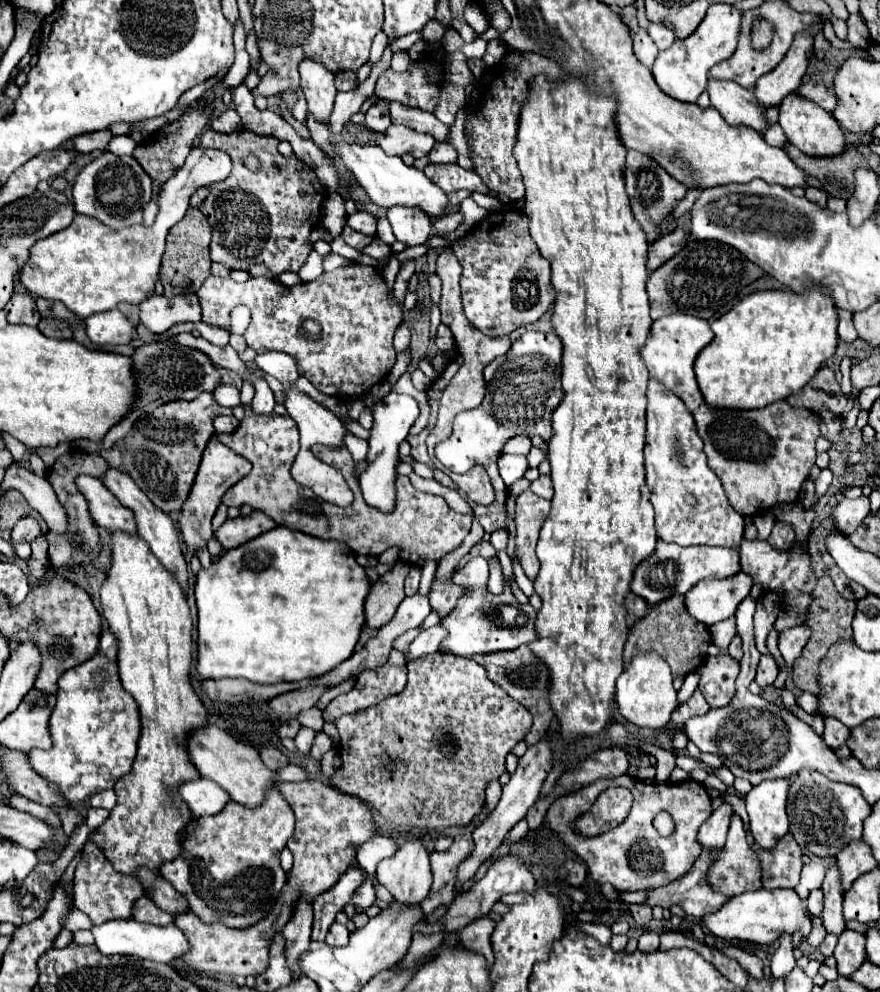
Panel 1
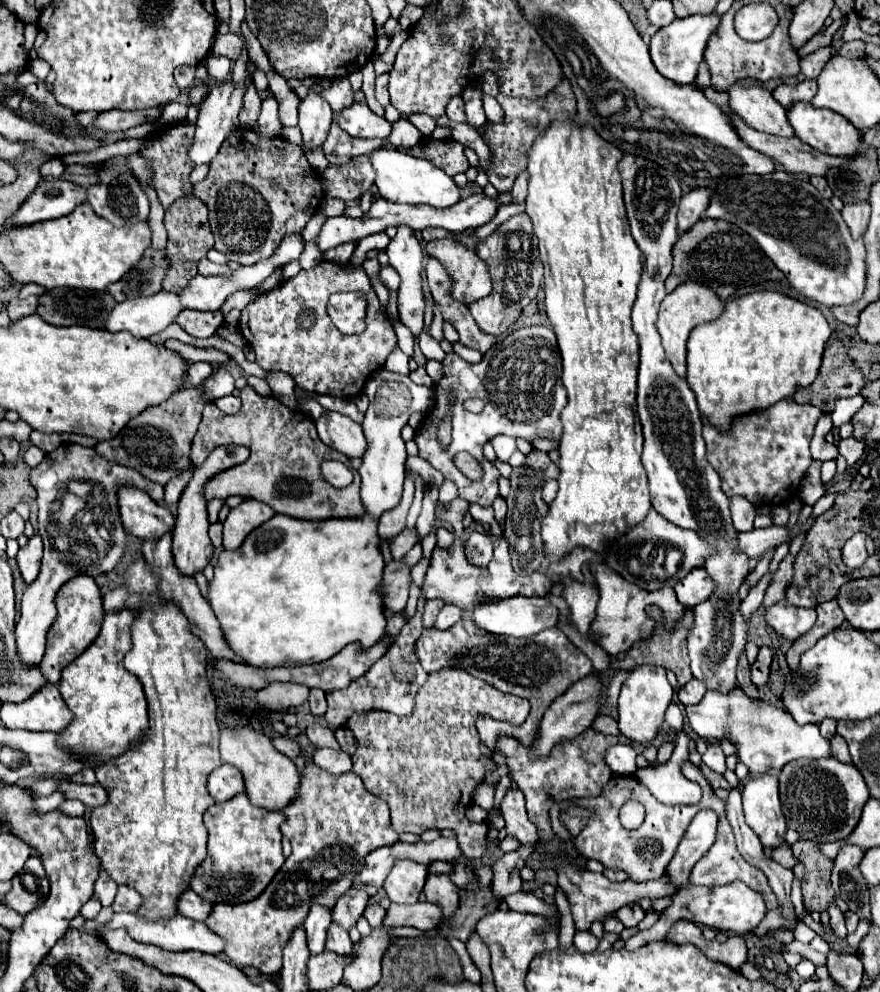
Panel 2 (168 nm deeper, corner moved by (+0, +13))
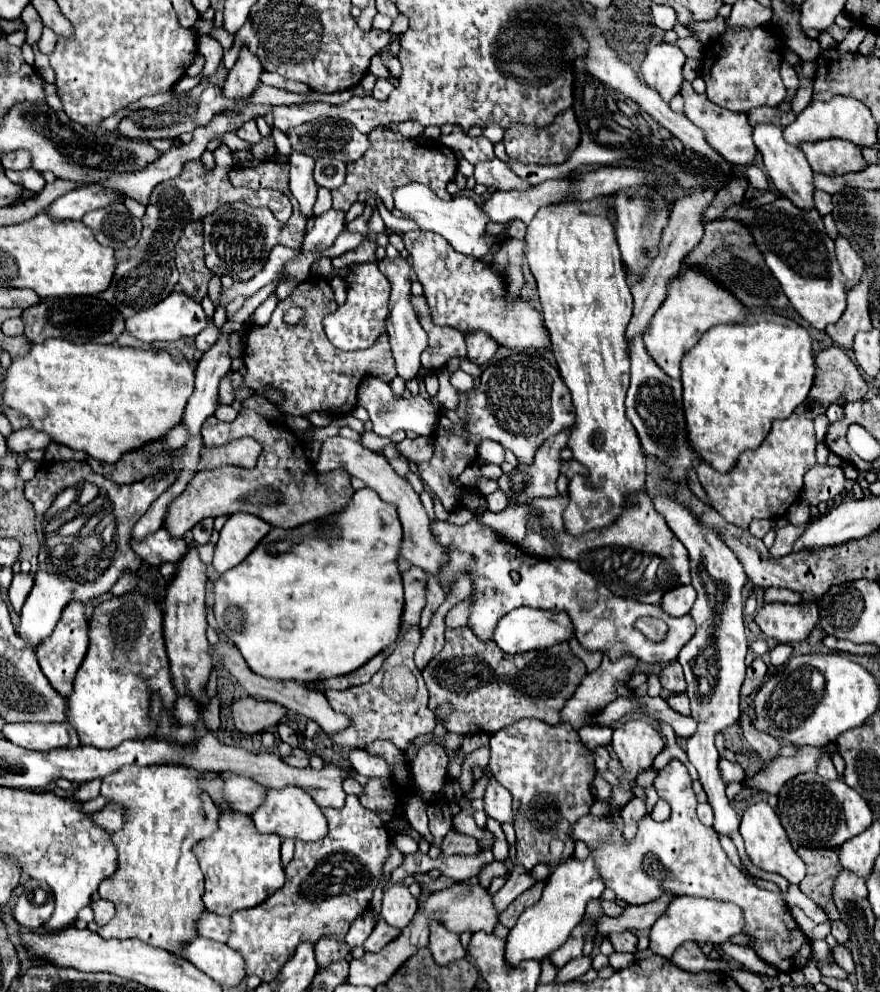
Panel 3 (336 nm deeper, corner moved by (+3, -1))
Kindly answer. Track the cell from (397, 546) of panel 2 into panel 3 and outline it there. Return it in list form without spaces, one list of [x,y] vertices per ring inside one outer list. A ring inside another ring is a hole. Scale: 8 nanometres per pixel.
[[[336,435],[336,437],[328,437],[322,443],[320,459],[316,461],[314,469],[320,471],[320,473],[328,473],[328,471],[334,471],[334,469],[344,469],[352,477],[362,479],[366,483],[366,487],[374,489],[380,495],[382,501],[394,503],[396,509],[398,509],[402,527],[404,527],[404,541],[402,541],[402,551],[400,551],[402,557],[406,557],[412,565],[422,567],[428,575],[432,575],[440,581],[440,567],[444,567],[444,563],[448,561],[448,553],[444,551],[444,547],[440,547],[440,543],[436,543],[436,537],[432,535],[432,529],[430,529],[430,519],[424,511],[424,505],[422,505],[418,493],[410,487],[410,483],[404,477],[400,477],[390,467],[390,463],[386,461],[384,455],[366,449],[356,441],[350,441],[350,439],[344,439],[340,435]]]

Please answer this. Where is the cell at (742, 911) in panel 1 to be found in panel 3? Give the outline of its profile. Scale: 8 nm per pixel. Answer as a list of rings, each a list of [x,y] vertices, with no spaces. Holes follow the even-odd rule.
[[[674,897],[668,903],[666,913],[650,927],[650,949],[656,955],[670,957],[676,951],[676,947],[680,947],[686,941],[720,945],[726,943],[732,935],[740,933],[742,927],[744,927],[742,911],[734,903],[696,899],[696,897]]]

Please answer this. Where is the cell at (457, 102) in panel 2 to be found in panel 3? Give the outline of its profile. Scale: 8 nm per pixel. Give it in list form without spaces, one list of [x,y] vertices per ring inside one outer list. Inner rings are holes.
[[[454,127],[454,131],[446,137],[442,137],[444,145],[452,147],[454,151],[460,151],[464,155],[464,159],[472,165],[480,163],[480,161],[488,161],[494,159],[494,145],[490,143],[490,139],[486,137],[468,137],[462,133],[460,127]]]

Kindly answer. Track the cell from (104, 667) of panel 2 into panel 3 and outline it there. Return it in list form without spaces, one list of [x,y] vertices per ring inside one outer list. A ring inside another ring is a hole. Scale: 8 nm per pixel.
[[[126,593],[116,599],[98,603],[88,621],[90,645],[86,657],[74,679],[74,693],[68,697],[68,723],[78,731],[78,737],[84,745],[92,745],[98,749],[114,749],[126,739],[144,739],[156,731],[156,723],[150,717],[150,691],[158,693],[164,707],[172,707],[176,701],[176,691],[172,685],[170,663],[164,647],[162,627],[164,615],[162,609],[156,607],[146,595]]]

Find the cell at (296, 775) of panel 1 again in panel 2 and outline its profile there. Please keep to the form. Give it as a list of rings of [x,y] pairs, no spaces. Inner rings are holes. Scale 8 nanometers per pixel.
[[[317,749],[317,755],[313,757],[319,769],[325,769],[329,773],[347,773],[351,769],[351,757],[345,751],[335,749]]]

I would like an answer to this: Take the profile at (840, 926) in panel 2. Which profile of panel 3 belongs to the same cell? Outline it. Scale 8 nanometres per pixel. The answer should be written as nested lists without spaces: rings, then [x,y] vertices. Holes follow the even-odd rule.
[[[836,945],[836,947],[834,947],[834,959],[836,959],[836,963],[838,963],[848,975],[854,973],[854,961],[852,961],[850,949],[846,949],[846,947],[842,947],[842,945]]]

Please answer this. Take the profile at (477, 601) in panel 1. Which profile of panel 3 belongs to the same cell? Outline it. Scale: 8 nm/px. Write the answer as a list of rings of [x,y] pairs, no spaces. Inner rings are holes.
[[[530,607],[514,609],[510,615],[500,619],[494,631],[496,645],[506,653],[526,653],[532,649],[548,649],[556,643],[570,641],[572,637],[574,637],[574,627],[566,613],[550,613],[542,609],[530,609]]]

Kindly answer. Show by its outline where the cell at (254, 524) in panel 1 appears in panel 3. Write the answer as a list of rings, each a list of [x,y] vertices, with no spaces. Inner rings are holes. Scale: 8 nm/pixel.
[[[248,513],[230,515],[214,547],[214,561],[212,561],[214,569],[218,573],[224,573],[242,563],[270,529],[272,527],[262,519],[256,519],[256,515]]]

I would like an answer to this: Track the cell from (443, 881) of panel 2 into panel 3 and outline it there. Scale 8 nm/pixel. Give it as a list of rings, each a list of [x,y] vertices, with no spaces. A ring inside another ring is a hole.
[[[430,923],[430,945],[428,949],[432,951],[432,957],[440,965],[448,965],[456,959],[466,957],[464,947],[460,945],[460,937],[440,923]]]

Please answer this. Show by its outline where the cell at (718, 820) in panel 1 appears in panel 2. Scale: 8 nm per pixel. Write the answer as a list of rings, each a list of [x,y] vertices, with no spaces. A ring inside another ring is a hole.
[[[711,809],[701,811],[691,821],[681,845],[677,847],[677,853],[673,861],[667,867],[667,875],[671,877],[673,885],[687,885],[687,877],[693,869],[693,865],[711,849],[717,837],[717,813]]]

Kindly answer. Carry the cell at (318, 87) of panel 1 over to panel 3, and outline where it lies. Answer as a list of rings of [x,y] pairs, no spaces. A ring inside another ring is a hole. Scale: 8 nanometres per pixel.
[[[292,151],[290,155],[290,191],[296,197],[298,205],[300,205],[300,213],[306,219],[314,217],[314,201],[316,201],[316,193],[318,187],[312,179],[312,171],[314,171],[314,159],[310,155]]]

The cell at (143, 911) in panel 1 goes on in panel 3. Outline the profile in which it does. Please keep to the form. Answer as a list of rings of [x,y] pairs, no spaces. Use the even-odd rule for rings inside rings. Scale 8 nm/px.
[[[104,899],[94,901],[90,907],[92,907],[92,911],[94,911],[94,921],[96,921],[98,927],[100,927],[100,925],[106,925],[106,923],[114,917],[114,905],[108,903],[108,901],[104,901]]]

